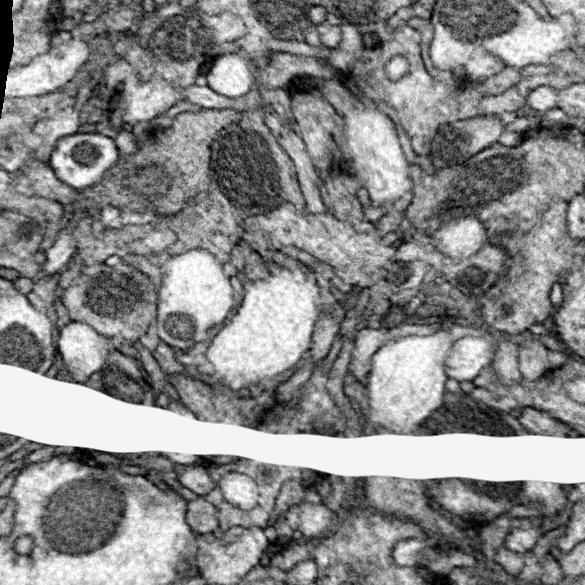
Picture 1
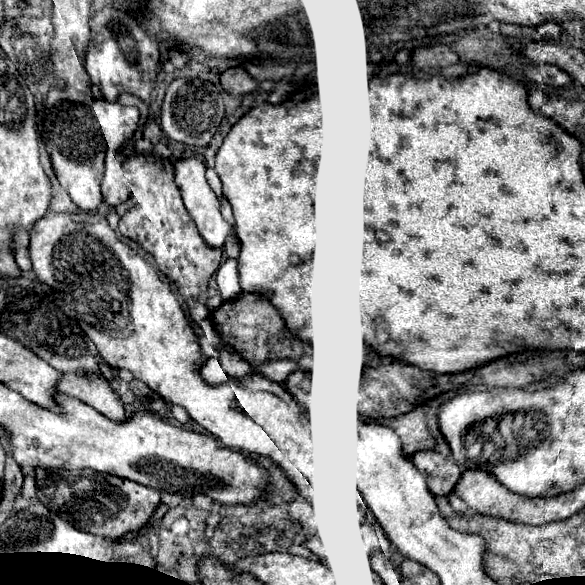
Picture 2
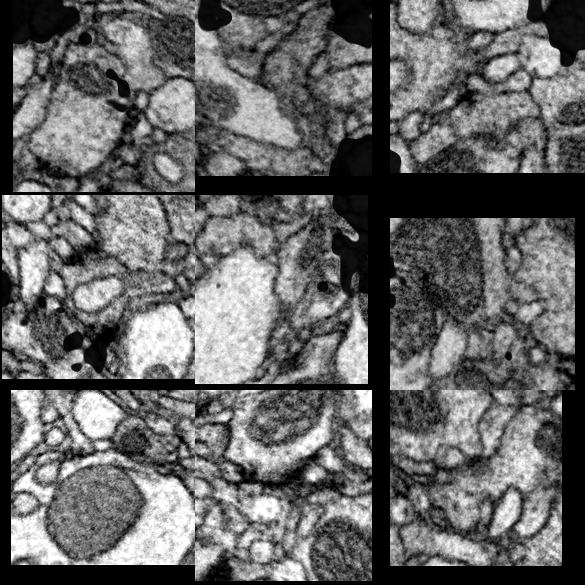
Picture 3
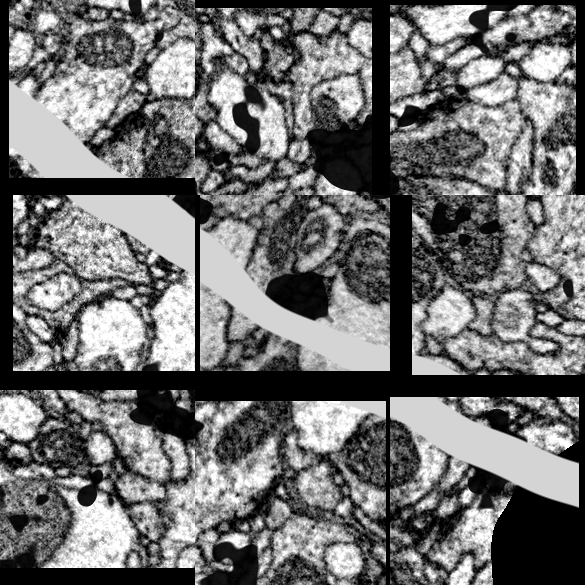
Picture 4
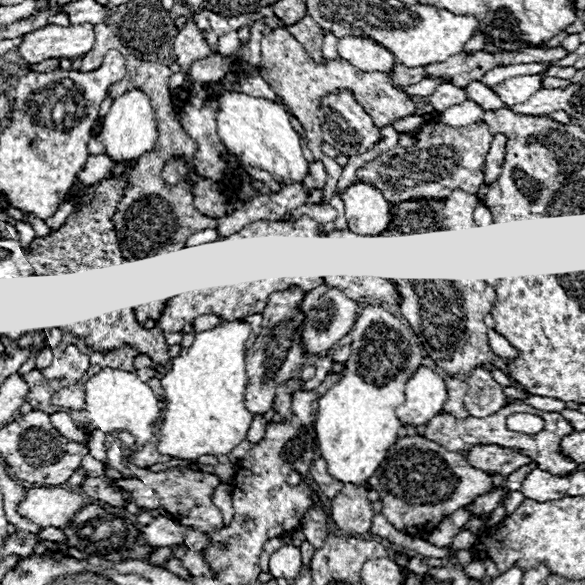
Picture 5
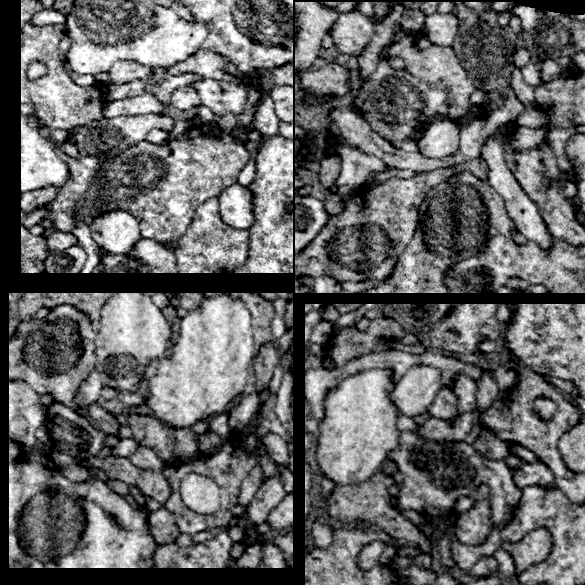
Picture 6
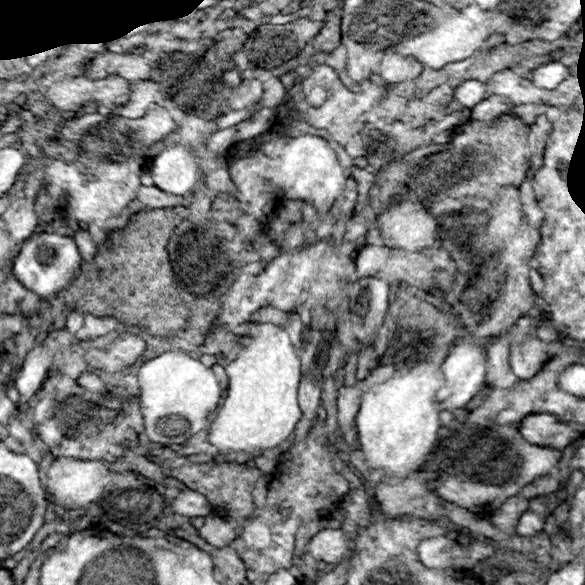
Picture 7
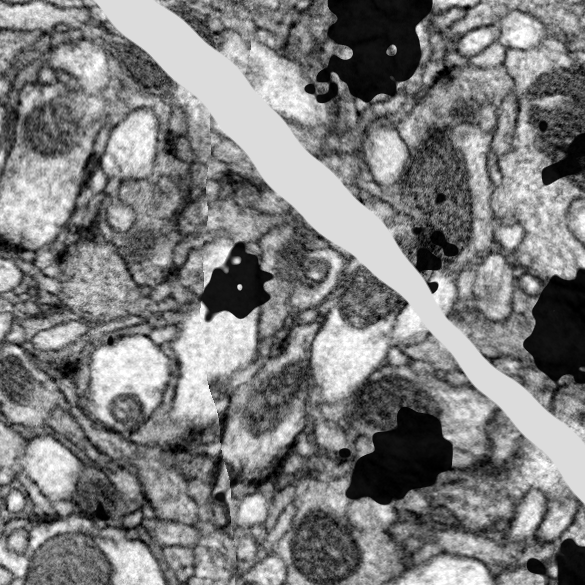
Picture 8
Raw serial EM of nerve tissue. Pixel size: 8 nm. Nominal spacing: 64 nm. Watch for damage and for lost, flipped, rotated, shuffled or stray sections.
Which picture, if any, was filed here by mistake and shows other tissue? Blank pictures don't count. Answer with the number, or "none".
2

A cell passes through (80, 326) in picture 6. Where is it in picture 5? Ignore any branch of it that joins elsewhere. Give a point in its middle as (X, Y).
(40, 456)

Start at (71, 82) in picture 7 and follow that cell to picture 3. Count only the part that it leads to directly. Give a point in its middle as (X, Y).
(133, 44)

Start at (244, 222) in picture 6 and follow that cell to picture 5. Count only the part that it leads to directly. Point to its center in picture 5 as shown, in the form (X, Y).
(483, 217)

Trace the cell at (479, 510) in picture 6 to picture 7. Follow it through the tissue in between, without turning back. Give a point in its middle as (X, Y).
(531, 523)

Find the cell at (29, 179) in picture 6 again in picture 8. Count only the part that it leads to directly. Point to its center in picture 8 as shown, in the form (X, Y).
(274, 83)

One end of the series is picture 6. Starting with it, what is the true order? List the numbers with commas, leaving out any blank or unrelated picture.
6, 1, 7, 5, 4, 8, 3

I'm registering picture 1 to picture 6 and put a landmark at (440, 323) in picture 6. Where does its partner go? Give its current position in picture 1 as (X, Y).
(493, 300)

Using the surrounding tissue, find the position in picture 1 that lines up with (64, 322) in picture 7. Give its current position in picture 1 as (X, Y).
(99, 211)

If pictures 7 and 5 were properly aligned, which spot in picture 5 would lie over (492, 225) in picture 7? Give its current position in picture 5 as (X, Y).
(447, 223)

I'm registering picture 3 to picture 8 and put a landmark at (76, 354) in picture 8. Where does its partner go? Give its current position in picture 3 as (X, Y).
(116, 319)

